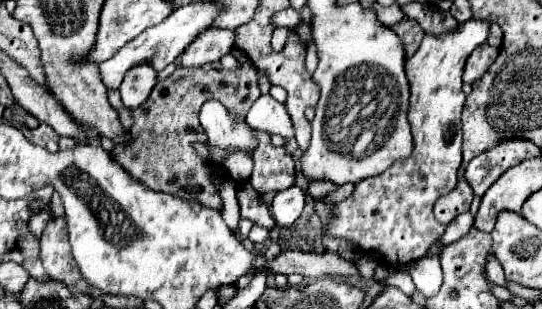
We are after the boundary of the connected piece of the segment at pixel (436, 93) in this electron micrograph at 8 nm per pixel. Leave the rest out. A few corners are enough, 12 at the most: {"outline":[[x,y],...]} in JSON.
{"outline":[[489,22],[407,58],[413,152],[335,204],[329,236],[399,268],[445,234],[465,60]]}

